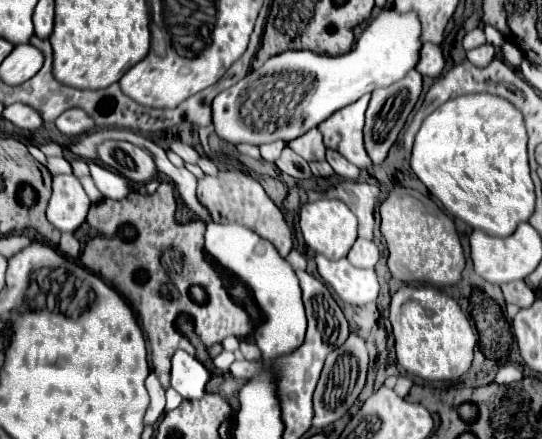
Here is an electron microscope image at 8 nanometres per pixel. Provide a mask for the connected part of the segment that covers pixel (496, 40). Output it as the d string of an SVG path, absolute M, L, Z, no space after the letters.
M486 25L484 27L484 32L487 42L490 42L490 44L492 44L494 47L501 47L506 41L504 35L502 35L502 33L500 33L497 29L492 26Z

